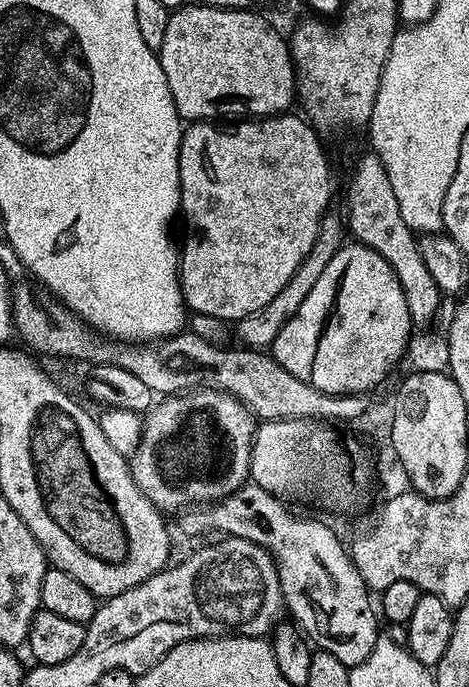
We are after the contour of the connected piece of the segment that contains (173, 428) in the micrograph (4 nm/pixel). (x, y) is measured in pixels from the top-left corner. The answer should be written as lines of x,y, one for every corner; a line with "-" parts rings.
189,390
165,396
143,417
142,423
144,433
130,457
130,467
146,498
161,512
179,514
193,506
219,502
249,483
252,440
258,421
237,396
215,390

